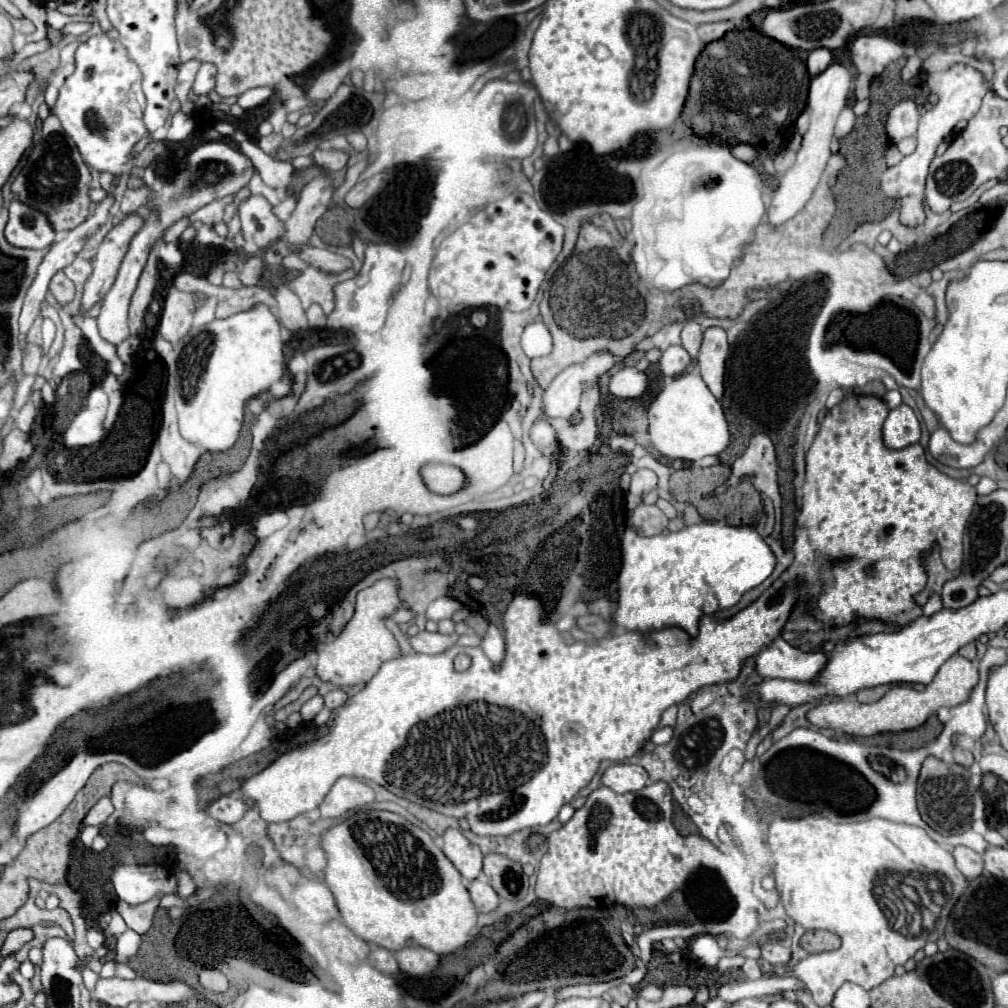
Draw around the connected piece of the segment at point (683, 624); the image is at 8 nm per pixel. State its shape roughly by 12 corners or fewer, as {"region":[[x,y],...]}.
{"region":[[754,527],[622,537],[614,623],[638,633],[734,607],[772,573]]}

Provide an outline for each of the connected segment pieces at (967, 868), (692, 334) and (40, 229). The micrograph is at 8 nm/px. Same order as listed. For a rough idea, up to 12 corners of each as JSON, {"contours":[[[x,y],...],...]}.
{"contours":[[[956,847],[958,869],[968,879],[984,871],[984,857],[968,847]],[[686,321],[682,345],[696,357],[702,343],[702,327]],[[10,203],[4,235],[12,245],[44,249],[56,241],[48,215]]]}

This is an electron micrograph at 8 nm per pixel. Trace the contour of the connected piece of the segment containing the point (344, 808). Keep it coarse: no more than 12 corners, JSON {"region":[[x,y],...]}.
{"region":[[342,777],[320,805],[332,819],[370,803],[374,791],[354,777]]}

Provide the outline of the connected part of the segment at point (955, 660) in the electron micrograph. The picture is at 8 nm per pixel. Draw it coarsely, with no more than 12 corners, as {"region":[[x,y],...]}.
{"region":[[950,657],[916,691],[894,685],[876,703],[838,699],[808,711],[814,727],[868,737],[922,727],[968,701],[978,669]]}

